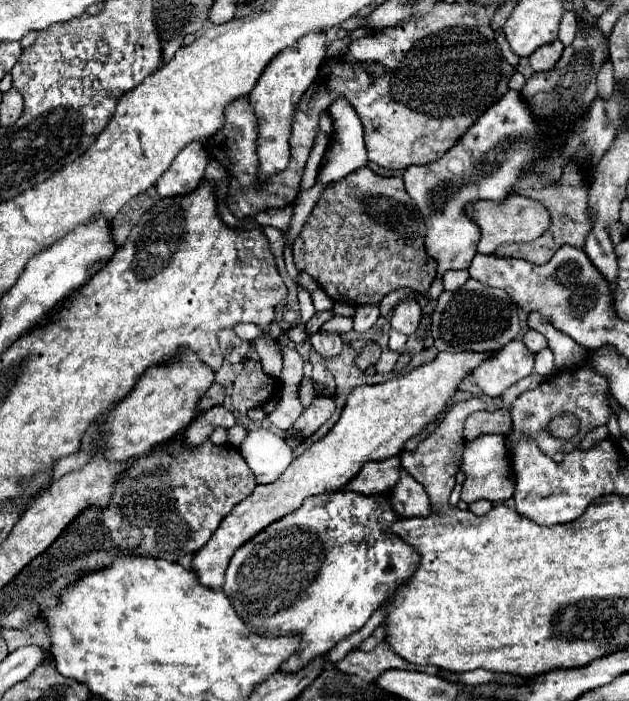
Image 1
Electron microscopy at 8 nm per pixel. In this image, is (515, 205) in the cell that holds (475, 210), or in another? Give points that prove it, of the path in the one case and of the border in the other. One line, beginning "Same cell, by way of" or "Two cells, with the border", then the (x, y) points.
Same cell, by way of (495, 210)

